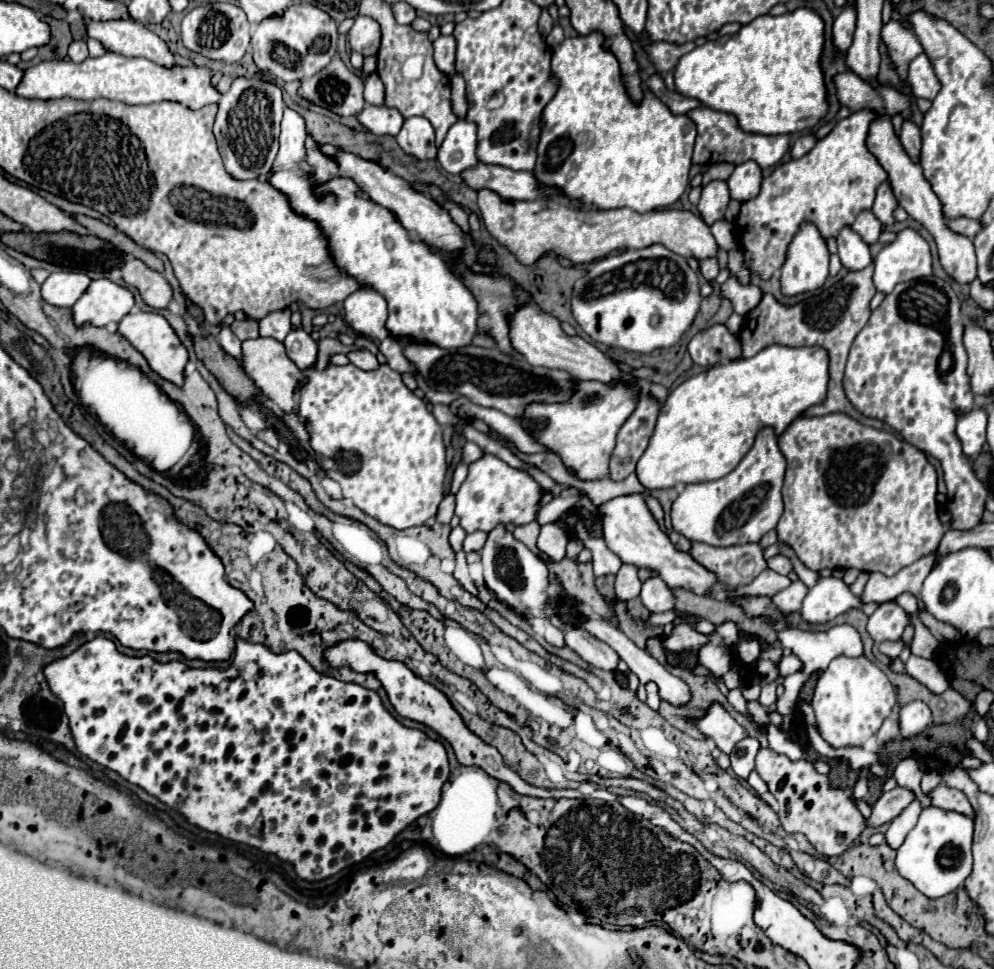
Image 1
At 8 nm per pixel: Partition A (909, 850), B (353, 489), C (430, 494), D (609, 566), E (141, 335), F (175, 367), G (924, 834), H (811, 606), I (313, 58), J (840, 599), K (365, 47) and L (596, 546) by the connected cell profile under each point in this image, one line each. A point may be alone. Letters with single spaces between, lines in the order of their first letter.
A G
B C
D L
E F
H J
I
K

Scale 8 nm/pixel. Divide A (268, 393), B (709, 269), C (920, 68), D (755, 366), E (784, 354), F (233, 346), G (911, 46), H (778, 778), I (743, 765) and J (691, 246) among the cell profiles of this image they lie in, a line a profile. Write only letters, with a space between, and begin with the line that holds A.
A
B
C
D E
F
G
H
I
J

